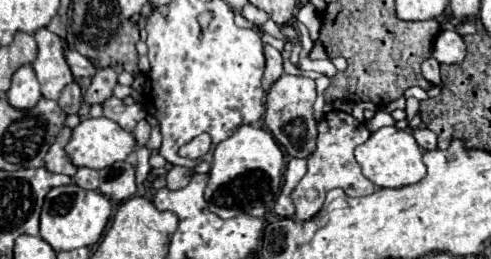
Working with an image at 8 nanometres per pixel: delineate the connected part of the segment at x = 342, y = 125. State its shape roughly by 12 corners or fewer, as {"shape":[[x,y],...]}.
{"shape":[[331,110],[317,124],[317,148],[291,198],[311,220],[325,194],[375,190],[353,156],[371,132]]}

